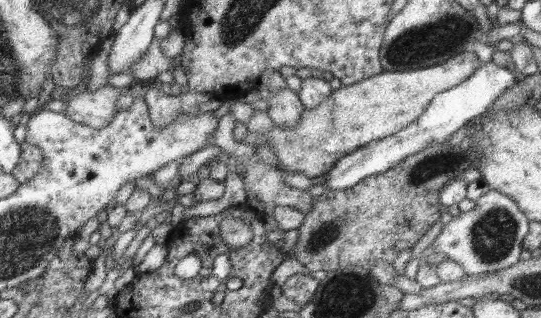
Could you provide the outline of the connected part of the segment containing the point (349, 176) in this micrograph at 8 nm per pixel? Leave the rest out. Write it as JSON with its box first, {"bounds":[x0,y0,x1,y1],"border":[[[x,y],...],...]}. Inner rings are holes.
{"bounds":[324,60,517,191],"border":[[[493,60],[480,64],[477,71],[463,84],[437,94],[423,114],[407,128],[380,141],[371,141],[337,160],[335,166],[326,172],[324,186],[327,186],[330,191],[347,190],[368,176],[384,173],[427,145],[447,143],[451,135],[467,122],[477,117],[482,118],[491,103],[513,84],[517,84],[517,81],[512,68],[501,68],[494,64]]]}

